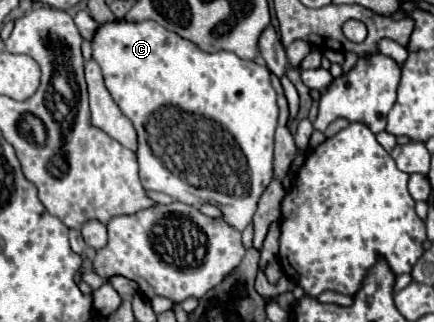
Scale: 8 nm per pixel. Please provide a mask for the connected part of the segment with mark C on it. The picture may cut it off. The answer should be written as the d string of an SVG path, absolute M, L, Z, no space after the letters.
M156 21L104 23L92 39L92 49L92 57L102 67L106 89L138 131L136 155L142 187L162 191L188 205L204 205L210 201L224 213L230 225L242 231L252 221L258 197L266 191L274 175L272 161L278 105L268 67L242 61L230 51L206 53L192 41L162 29Z

